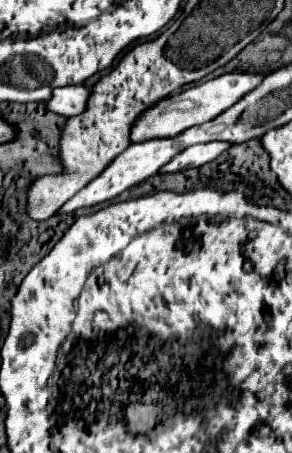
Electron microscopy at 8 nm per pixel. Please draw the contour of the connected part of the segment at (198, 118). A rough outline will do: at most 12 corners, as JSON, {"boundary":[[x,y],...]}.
{"boundary":[[230,72],[162,98],[130,140],[170,138],[214,120],[266,74]]}

